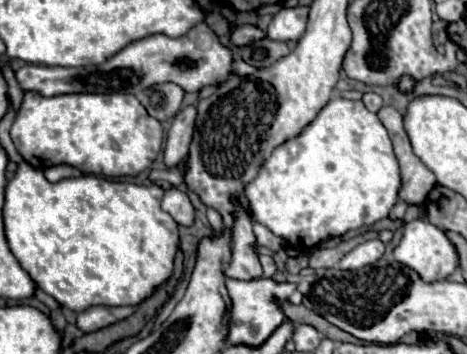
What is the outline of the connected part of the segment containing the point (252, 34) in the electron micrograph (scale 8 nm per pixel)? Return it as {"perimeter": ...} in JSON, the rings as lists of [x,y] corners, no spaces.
{"perimeter":[[[240,25],[232,31],[234,45],[250,45],[252,41],[258,41],[264,37],[266,37],[266,33],[258,25]]]}

